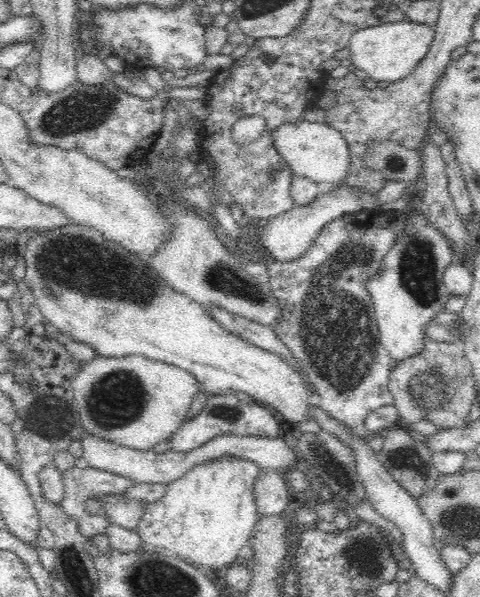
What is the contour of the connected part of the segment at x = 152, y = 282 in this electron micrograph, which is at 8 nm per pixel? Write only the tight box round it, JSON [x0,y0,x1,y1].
[20,224,315,424]

